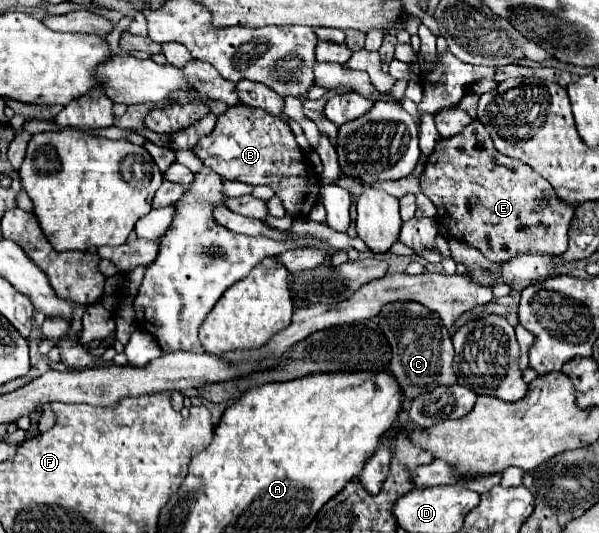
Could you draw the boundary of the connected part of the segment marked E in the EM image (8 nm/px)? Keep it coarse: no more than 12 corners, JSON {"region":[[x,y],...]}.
{"region":[[480,121],[438,141],[420,185],[490,261],[562,255],[574,207],[494,151]]}

